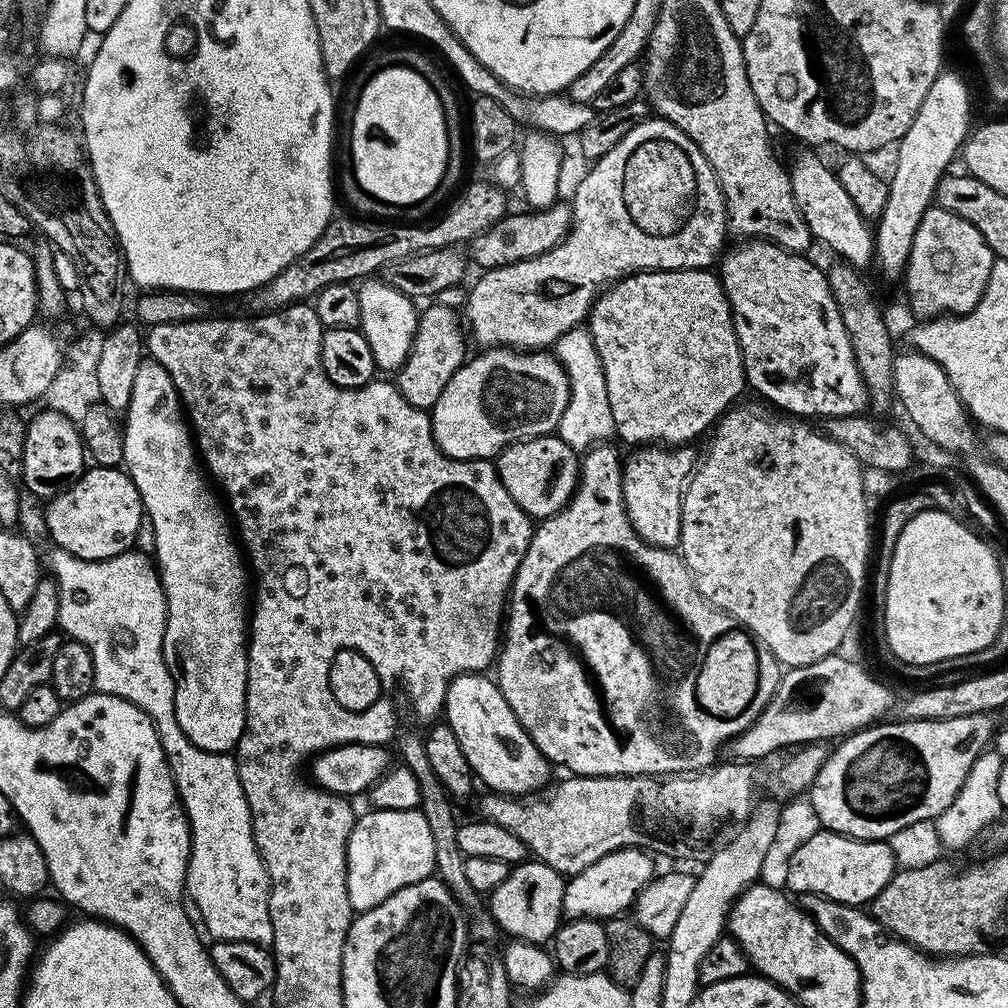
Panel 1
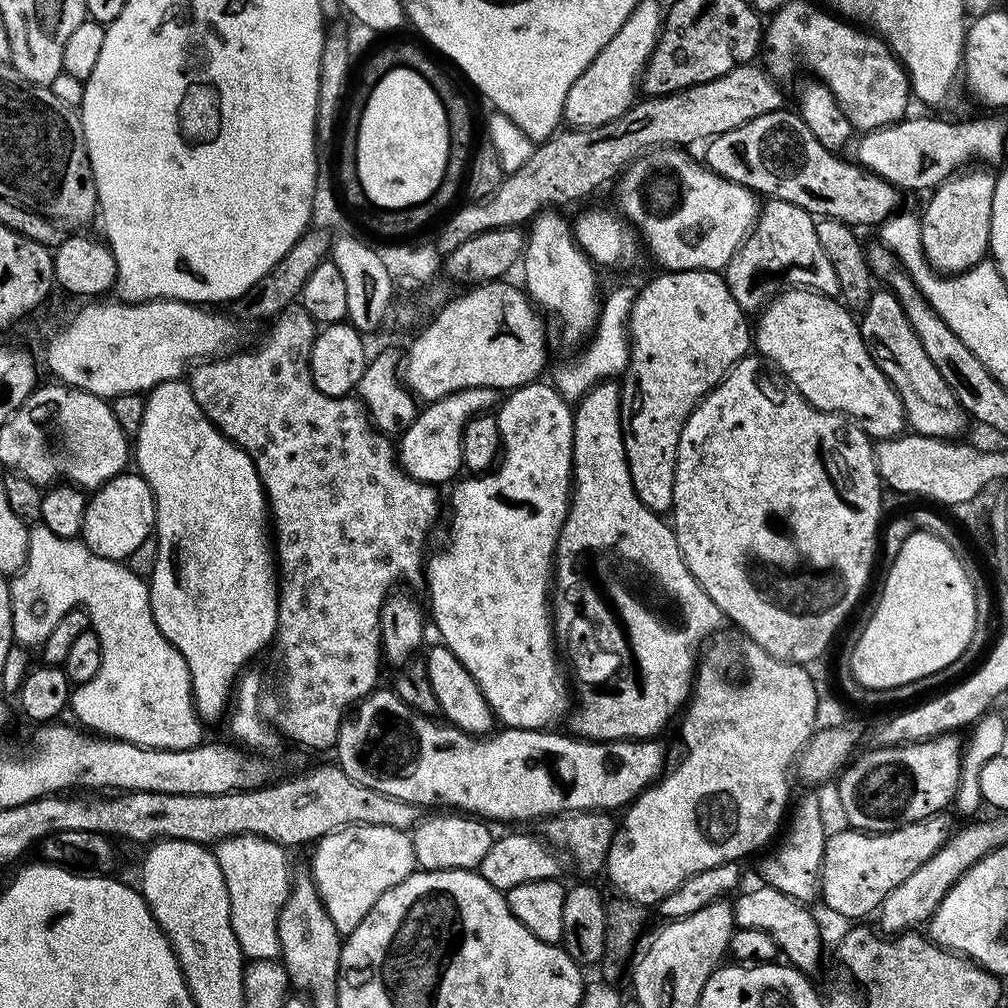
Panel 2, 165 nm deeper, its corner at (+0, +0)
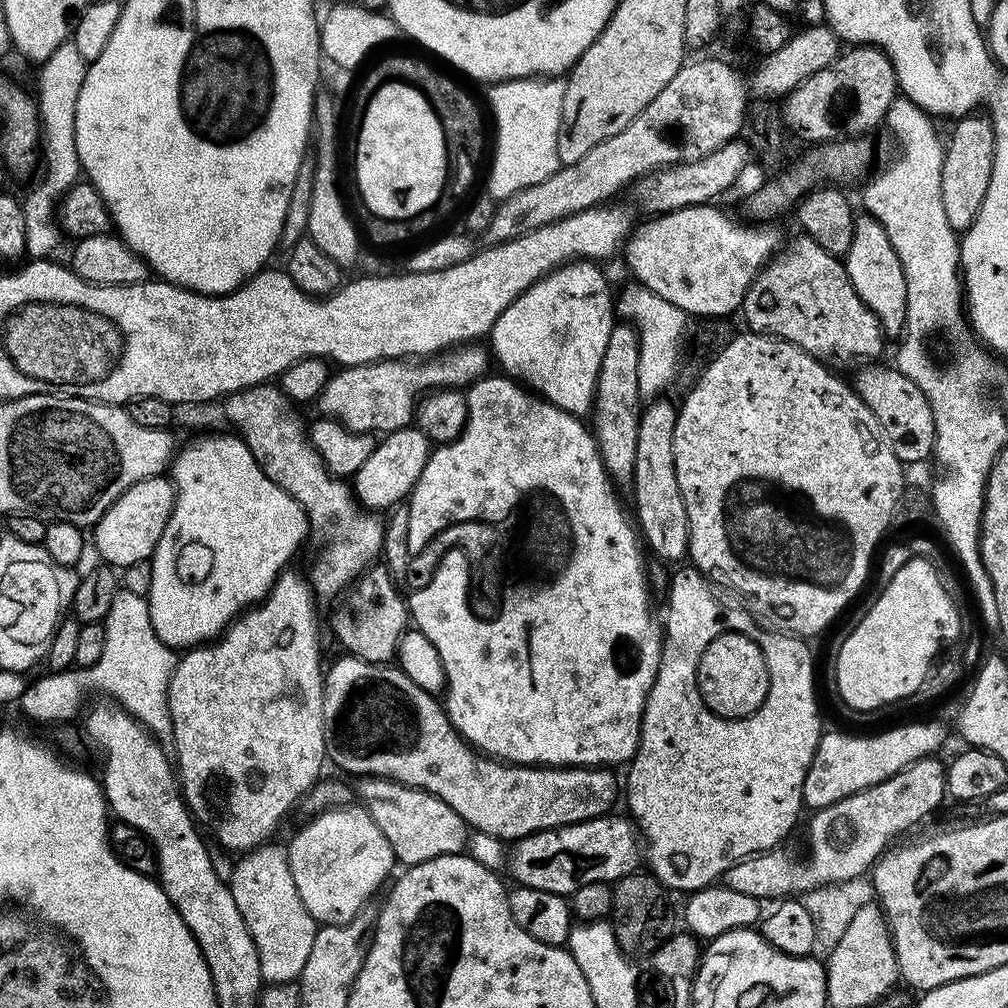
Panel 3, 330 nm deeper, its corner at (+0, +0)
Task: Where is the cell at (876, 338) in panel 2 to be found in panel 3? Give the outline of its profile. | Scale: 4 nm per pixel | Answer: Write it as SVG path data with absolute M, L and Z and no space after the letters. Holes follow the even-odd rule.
M857 215L854 242L850 242L850 250L842 259L854 290L858 290L858 298L862 298L874 318L878 318L885 337L899 337L905 331L906 274L902 270L902 262L898 262L898 254L894 254L894 246L890 246L890 238L886 238L886 230L882 230L873 216Z

